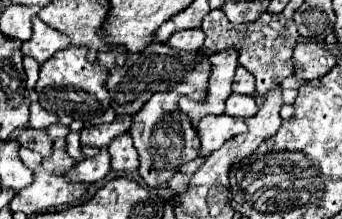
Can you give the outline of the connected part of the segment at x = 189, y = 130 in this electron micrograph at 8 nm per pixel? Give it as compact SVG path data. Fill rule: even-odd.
M206 55L206 66L198 64L182 82L172 88L172 92L158 92L154 94L134 116L132 116L132 126L130 134L134 138L134 146L140 154L140 176L142 180L152 186L152 188L164 188L172 174L180 170L182 164L202 156L200 152L200 138L196 130L190 124L190 118L178 108L178 98L187 96L195 101L202 101L206 97L206 82L210 76L210 66L208 56ZM204 92L204 94L199 94Z

